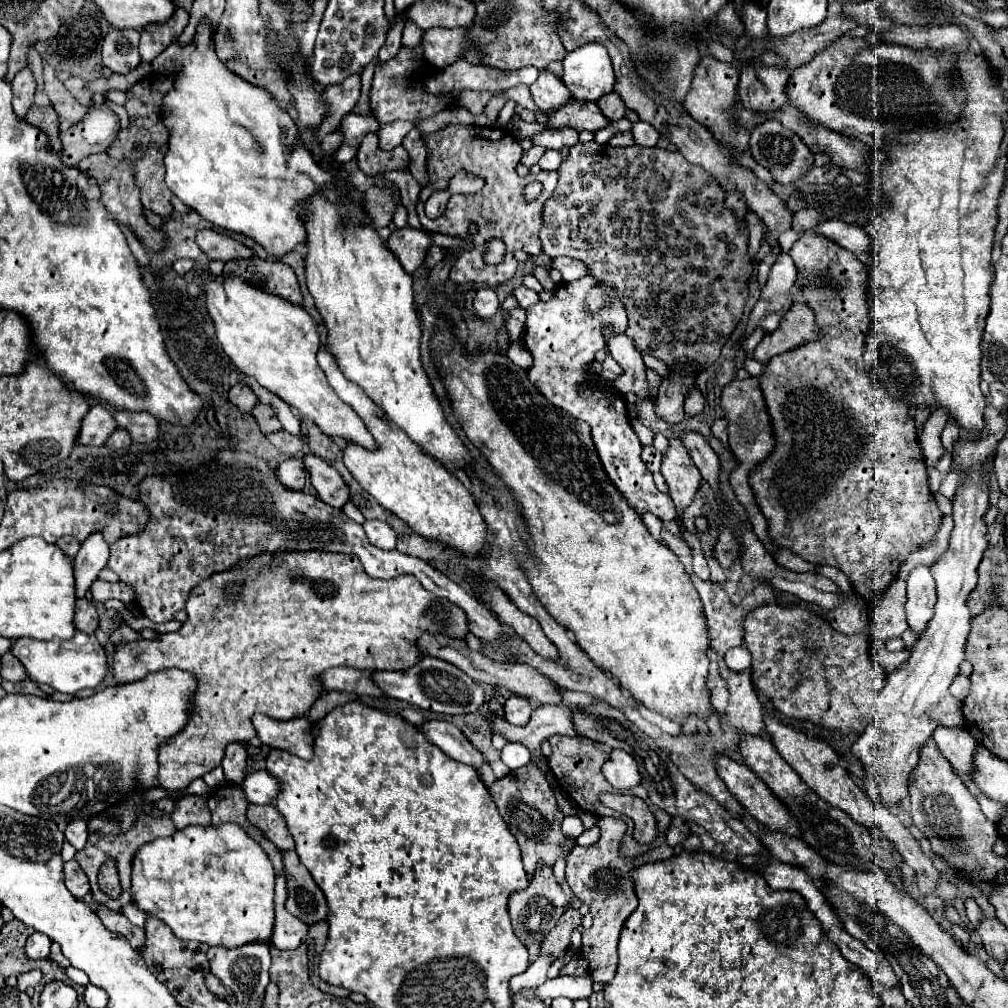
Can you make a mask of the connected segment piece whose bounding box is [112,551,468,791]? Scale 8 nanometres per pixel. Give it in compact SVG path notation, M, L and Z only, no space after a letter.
M326 551L258 553L232 569L214 573L202 581L202 585L196 585L186 601L186 613L188 617L178 631L158 635L158 639L120 641L114 645L112 657L112 673L118 685L140 681L146 675L164 669L188 671L198 681L186 727L166 745L158 747L158 787L172 791L186 789L194 779L218 767L226 743L254 739L254 713L264 713L272 719L294 719L304 715L318 699L318 689L312 685L312 679L324 669L354 667L362 671L400 671L420 659L422 653L414 647L414 639L422 631L448 633L460 639L468 633L464 611L458 605L424 591L414 575L386 581L372 579L364 573L358 557Z

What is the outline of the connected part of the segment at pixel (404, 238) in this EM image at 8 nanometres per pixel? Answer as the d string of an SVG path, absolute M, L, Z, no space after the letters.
M396 229L386 241L386 247L394 253L406 273L414 273L422 263L426 249L430 247L430 239L420 229Z

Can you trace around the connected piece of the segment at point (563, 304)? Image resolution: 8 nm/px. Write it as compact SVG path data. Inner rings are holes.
M582 277L572 283L562 283L548 303L540 301L526 309L526 331L522 337L524 347L530 351L534 365L528 371L532 385L554 405L568 411L572 417L582 419L592 429L592 441L596 445L598 459L602 461L604 473L610 477L618 493L636 509L640 517L644 513L652 513L662 523L670 523L676 519L674 503L668 495L660 493L654 485L652 471L642 461L642 443L632 431L628 409L624 395L616 389L598 385L598 377L592 373L594 353L604 349L602 327L610 323L616 331L626 327L626 309L618 301L618 293L614 287L606 287L606 297L610 301L598 313L586 313L586 295L594 289L592 277Z

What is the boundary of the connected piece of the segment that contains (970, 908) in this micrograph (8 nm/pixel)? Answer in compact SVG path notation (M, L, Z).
M968 899L968 901L966 901L966 915L968 915L968 923L970 923L970 929L972 929L972 931L976 931L978 925L984 921L984 913L982 913L982 909L976 905L974 899Z

